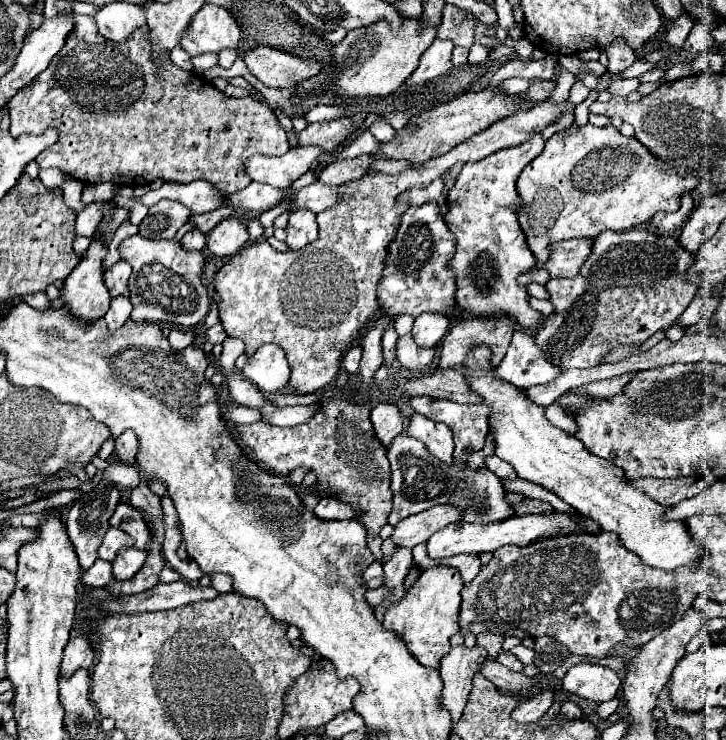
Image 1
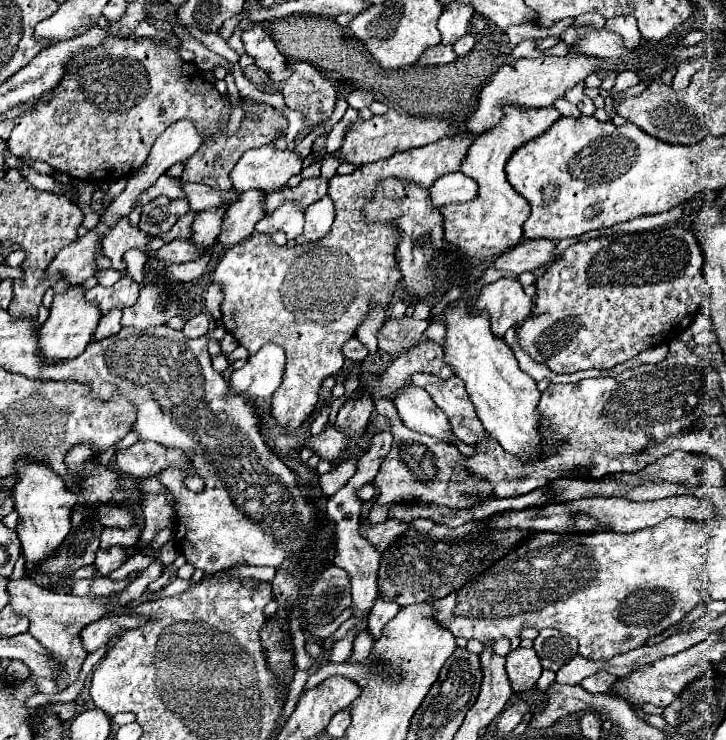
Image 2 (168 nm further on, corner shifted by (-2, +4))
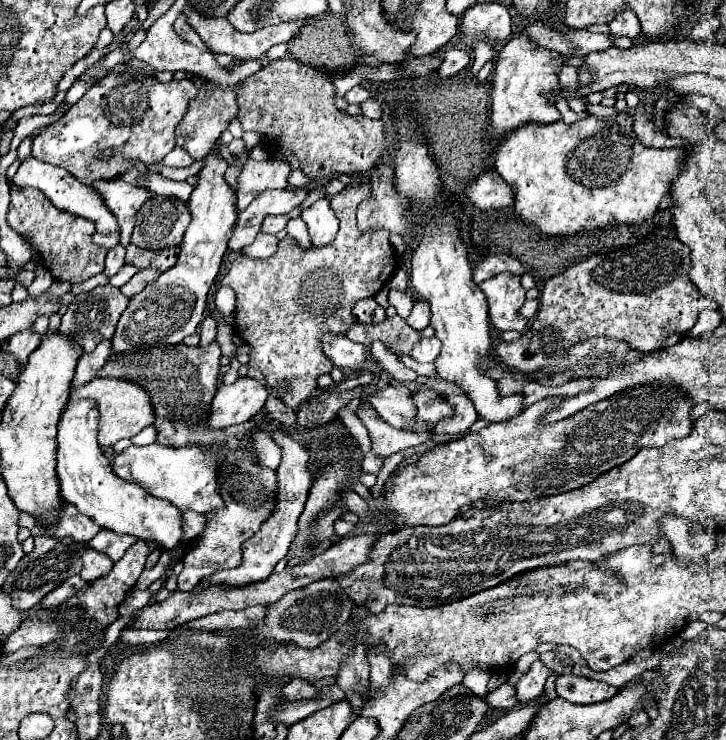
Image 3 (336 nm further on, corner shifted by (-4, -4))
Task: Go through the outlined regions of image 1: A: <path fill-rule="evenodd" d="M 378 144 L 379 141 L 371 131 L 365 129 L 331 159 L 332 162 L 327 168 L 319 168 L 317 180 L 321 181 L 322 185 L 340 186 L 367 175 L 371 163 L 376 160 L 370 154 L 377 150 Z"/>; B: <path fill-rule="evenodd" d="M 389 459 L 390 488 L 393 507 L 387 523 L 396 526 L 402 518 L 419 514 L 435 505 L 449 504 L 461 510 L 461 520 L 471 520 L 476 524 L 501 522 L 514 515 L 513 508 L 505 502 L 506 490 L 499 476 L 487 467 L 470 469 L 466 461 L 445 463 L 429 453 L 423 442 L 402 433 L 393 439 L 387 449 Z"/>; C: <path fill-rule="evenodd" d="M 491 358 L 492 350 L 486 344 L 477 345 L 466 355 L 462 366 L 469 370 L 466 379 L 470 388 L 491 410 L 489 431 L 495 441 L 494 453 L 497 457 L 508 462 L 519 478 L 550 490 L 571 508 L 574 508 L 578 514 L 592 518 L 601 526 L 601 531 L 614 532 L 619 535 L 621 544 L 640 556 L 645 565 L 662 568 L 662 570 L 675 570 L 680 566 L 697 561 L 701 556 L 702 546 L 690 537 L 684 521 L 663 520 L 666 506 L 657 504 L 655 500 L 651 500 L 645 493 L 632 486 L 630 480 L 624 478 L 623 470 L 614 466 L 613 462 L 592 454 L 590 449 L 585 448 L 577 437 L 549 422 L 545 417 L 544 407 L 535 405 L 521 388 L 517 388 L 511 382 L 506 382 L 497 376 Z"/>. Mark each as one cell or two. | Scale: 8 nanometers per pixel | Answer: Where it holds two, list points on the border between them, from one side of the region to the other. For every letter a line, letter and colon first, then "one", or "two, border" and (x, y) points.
A: two, border (369, 155), (363, 154), (349, 159), (334, 159)
B: one
C: one

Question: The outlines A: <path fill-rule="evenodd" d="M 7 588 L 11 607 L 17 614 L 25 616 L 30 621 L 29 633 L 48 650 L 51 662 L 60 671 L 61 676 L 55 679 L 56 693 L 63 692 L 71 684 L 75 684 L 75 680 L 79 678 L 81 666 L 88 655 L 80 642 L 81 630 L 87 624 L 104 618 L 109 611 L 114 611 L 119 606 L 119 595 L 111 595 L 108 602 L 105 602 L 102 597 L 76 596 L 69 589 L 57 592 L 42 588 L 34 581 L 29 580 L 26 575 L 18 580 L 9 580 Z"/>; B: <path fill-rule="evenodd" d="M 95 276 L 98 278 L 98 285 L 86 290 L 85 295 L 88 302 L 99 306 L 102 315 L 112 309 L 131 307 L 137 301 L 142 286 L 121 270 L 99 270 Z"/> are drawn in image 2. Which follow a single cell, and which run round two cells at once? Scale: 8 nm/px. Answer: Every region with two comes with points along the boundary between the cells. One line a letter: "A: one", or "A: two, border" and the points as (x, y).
A: one
B: two, border (123, 273), (111, 285), (98, 285)

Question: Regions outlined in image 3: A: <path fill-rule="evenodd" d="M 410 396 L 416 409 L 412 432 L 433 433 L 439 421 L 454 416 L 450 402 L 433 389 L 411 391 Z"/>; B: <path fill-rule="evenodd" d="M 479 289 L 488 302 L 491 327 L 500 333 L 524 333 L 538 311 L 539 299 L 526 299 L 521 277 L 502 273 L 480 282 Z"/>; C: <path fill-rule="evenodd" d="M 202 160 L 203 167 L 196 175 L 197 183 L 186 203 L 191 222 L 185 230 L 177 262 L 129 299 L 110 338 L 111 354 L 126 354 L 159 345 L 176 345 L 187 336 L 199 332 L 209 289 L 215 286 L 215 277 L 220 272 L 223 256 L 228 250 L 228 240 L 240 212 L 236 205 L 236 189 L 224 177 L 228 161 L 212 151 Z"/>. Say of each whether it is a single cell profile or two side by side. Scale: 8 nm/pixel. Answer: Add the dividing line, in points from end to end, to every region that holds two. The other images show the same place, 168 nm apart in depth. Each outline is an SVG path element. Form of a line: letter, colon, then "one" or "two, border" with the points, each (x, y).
A: one
B: two, border (526, 299), (518, 312), (528, 322)
C: one

